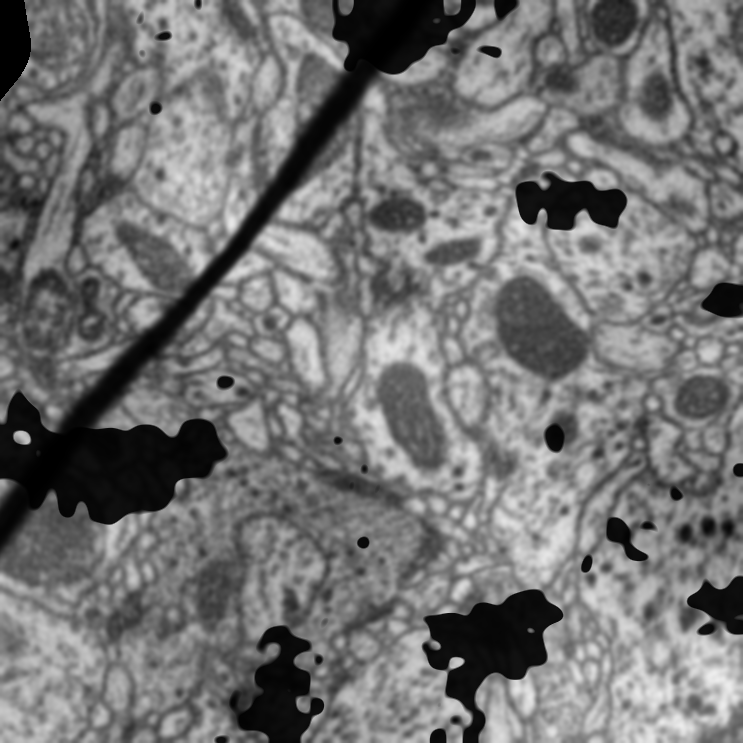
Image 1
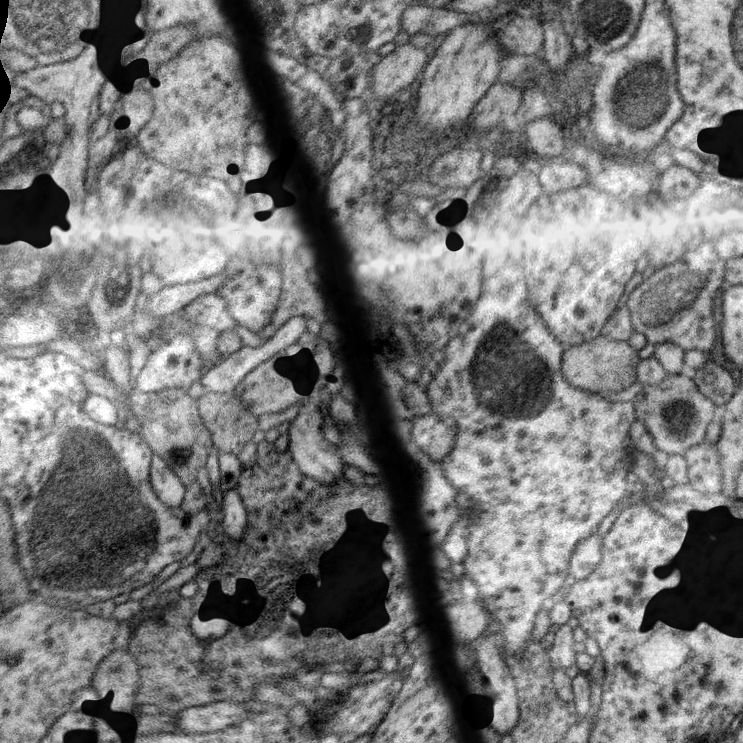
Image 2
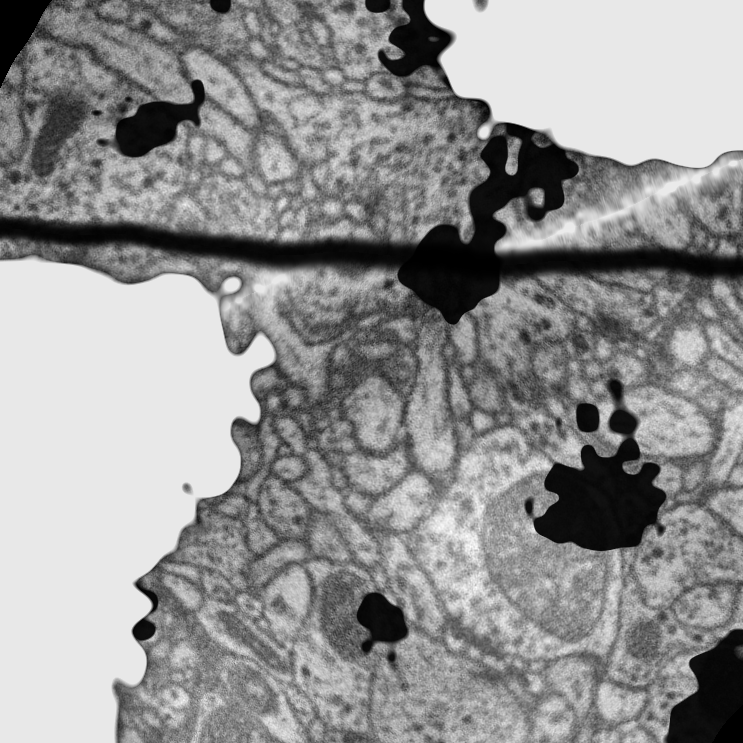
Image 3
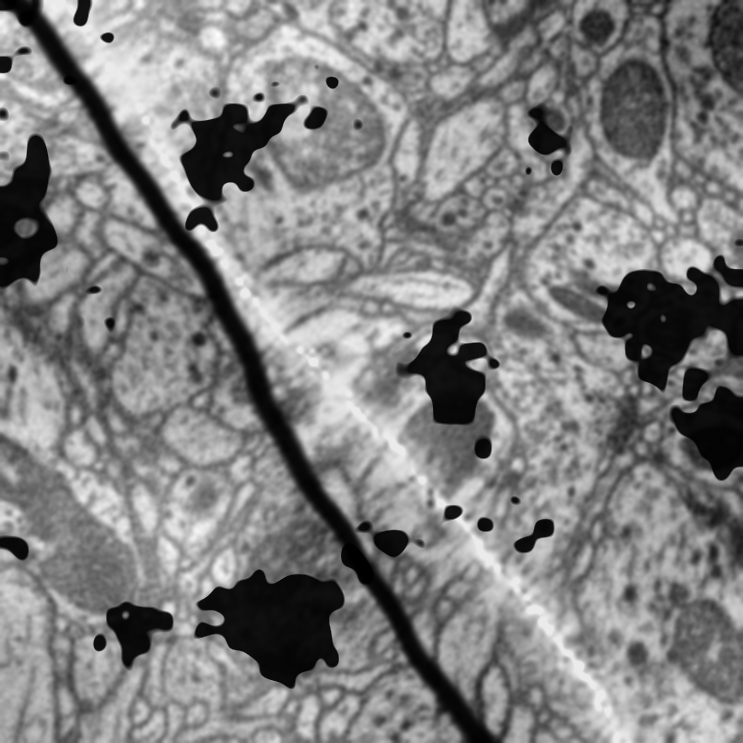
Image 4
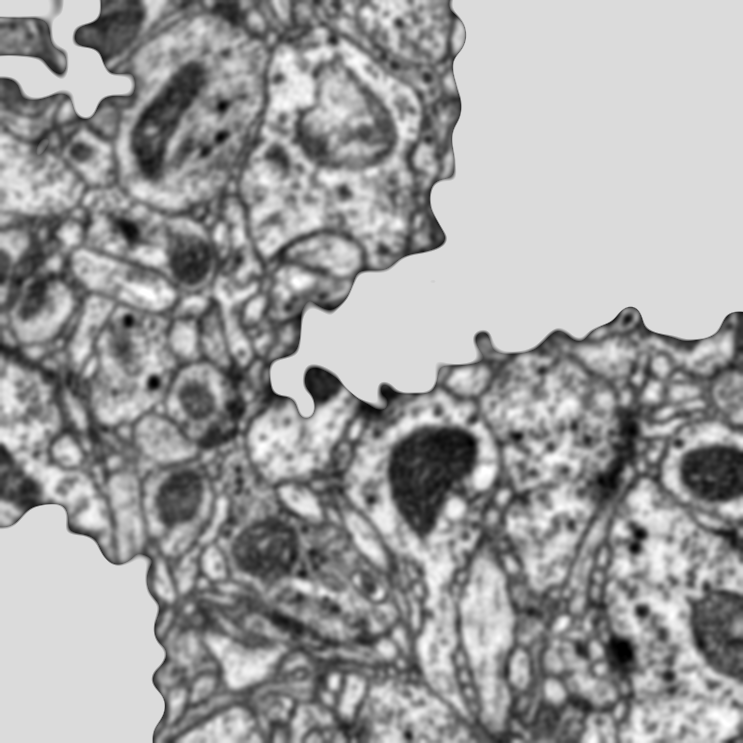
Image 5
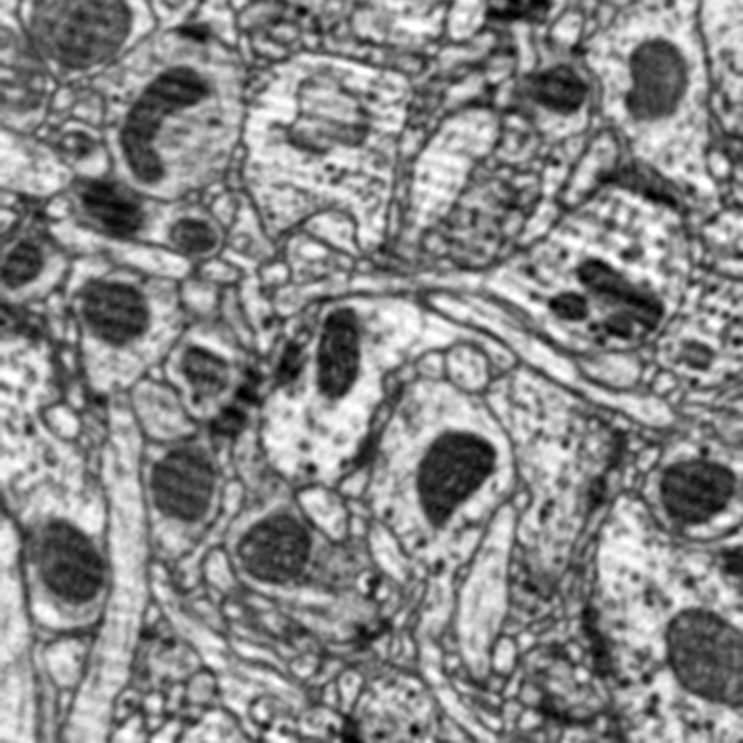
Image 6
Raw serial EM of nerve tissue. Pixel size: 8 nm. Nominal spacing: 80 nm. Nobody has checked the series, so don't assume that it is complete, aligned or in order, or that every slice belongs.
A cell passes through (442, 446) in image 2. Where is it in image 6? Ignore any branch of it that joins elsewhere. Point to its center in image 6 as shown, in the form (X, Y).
(467, 367)

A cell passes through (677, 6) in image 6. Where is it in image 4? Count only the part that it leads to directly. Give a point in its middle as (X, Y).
(628, 105)

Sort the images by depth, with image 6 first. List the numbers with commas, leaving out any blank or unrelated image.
6, 5, 4, 3, 2, 1

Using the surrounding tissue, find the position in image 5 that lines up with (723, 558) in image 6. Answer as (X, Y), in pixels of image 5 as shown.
(742, 541)

